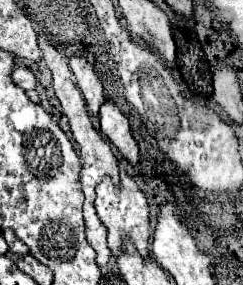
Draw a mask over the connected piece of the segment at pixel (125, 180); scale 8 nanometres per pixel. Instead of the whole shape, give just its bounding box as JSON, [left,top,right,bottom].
[95,160,151,258]

